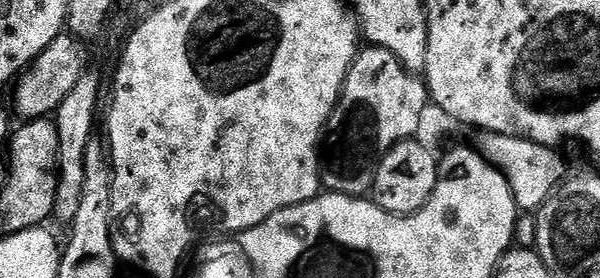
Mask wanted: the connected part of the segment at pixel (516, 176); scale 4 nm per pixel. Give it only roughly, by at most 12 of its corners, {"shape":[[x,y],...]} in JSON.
{"shape":[[480,131],[520,213],[538,213],[568,175],[555,148]]}

